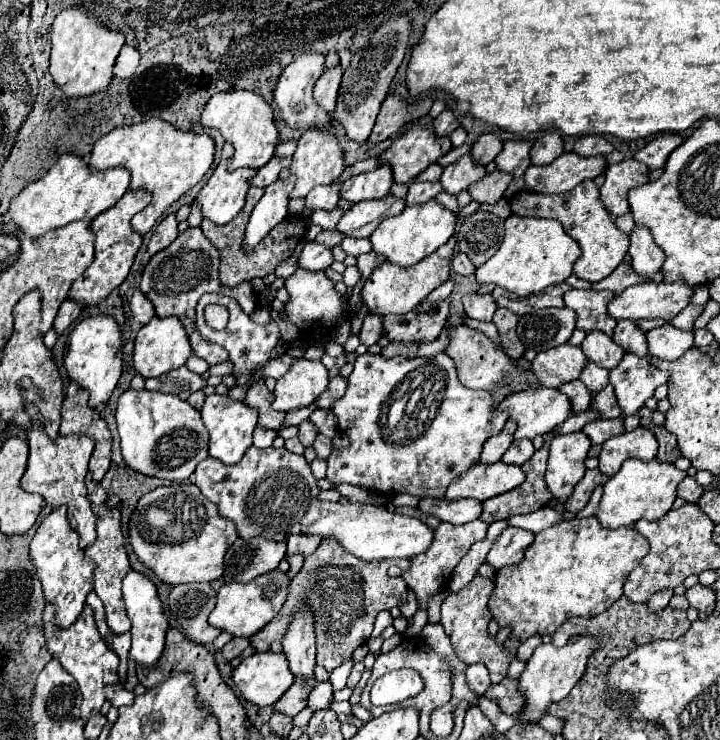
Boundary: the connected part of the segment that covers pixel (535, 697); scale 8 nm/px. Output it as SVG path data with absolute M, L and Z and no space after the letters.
M579 635L577 639L569 641L565 647L555 647L553 643L543 643L535 649L533 657L529 659L527 669L521 675L521 683L519 689L527 699L527 705L523 709L523 713L519 715L521 721L531 721L537 723L541 717L547 715L547 707L559 699L565 699L569 695L569 691L579 683L579 679L585 675L587 669L587 661L589 657L601 647L603 643L599 641L599 637L593 635Z

